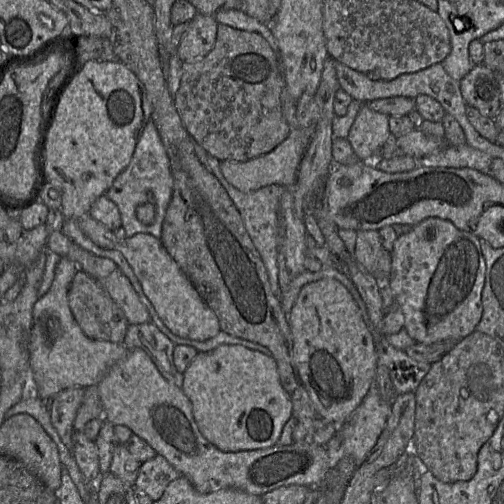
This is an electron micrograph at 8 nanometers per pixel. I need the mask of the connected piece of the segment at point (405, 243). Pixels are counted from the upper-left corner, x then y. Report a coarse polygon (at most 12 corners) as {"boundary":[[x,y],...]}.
{"boundary":[[429,217],[396,239],[387,285],[416,343],[483,314],[481,241]]}

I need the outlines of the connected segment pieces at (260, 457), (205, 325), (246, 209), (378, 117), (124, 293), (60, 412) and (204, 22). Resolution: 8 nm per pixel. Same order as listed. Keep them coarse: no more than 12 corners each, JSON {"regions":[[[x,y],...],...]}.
{"regions":[[[128,350],[97,384],[125,425],[202,494],[319,487],[326,446],[224,452],[182,388]],[[92,218],[81,231],[123,254],[172,333],[203,341],[221,330],[215,312],[159,239],[119,241]],[[220,162],[204,165],[240,213],[280,297],[279,208],[285,187],[242,192],[229,184]],[[361,104],[347,139],[360,161],[392,139],[389,116]],[[119,268],[96,280],[129,324],[150,321],[146,306]],[[71,387],[49,401],[51,421],[72,448],[73,424],[85,388]],[[197,12],[177,55],[182,62],[205,57],[214,47],[218,23]]]}

